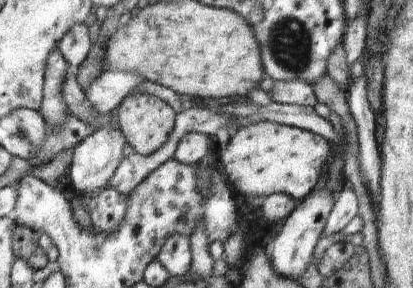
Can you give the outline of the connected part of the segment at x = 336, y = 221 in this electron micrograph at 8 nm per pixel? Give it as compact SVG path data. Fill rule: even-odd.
M346 184L342 185L339 191L335 194L335 202L328 216L325 228L323 229L324 235L331 233L338 233L344 230L344 227L358 215L359 212L359 199L355 191Z

